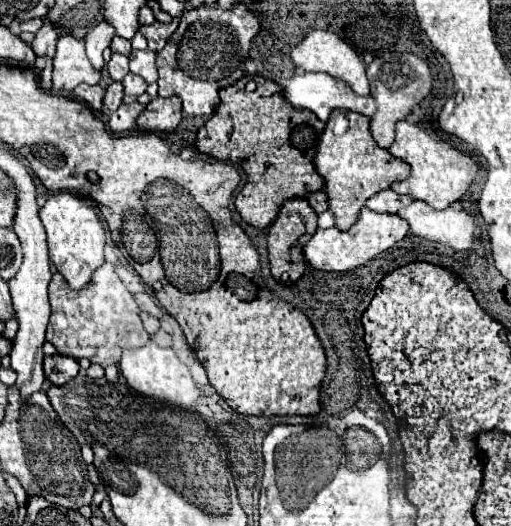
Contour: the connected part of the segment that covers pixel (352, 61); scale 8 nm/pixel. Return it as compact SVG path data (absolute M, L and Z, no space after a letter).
M323 29L311 31L303 41L299 41L291 49L291 59L303 71L323 71L335 79L343 79L357 95L369 95L369 81L365 77L363 59L343 39L339 39L331 31L323 31Z

